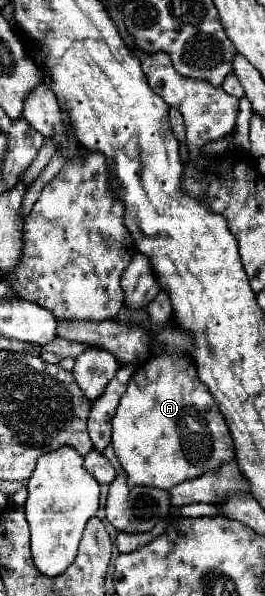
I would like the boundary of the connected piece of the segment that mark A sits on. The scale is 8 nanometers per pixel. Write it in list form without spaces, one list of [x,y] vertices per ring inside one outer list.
[[[174,354],[154,356],[152,360],[142,364],[130,378],[128,390],[122,394],[122,400],[112,418],[112,448],[126,472],[130,488],[156,486],[170,490],[184,480],[216,472],[224,462],[234,460],[234,444],[230,430],[208,388],[198,380],[194,362],[188,356]]]

